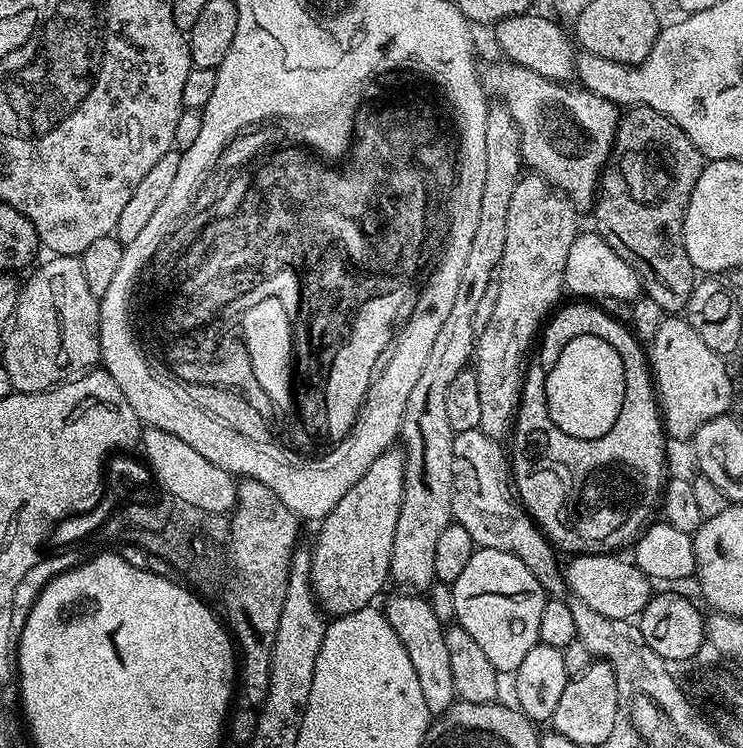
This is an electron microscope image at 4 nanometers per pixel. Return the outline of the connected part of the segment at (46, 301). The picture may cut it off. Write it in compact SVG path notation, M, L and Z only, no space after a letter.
M53 255L28 281L23 281L20 297L16 300L16 311L12 314L8 337L4 340L2 362L10 382L17 392L47 392L66 380L71 380L91 369L100 359L100 335L98 318L100 302L90 294L90 286L82 274L82 266L75 256Z

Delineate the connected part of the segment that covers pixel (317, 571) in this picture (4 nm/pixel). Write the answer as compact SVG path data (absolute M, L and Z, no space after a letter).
M393 446L383 452L370 464L370 470L346 490L342 502L330 510L330 514L319 521L320 533L316 545L311 545L312 554L312 594L317 604L329 617L345 616L354 610L362 610L373 603L372 600L384 588L384 579L389 579L388 563L394 546L394 526L398 522L398 510L402 506L402 486L404 485L404 454Z

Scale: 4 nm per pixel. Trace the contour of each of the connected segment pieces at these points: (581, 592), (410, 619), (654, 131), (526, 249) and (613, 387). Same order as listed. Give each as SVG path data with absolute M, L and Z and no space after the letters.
M576 554L569 560L572 561L569 564L567 561L563 569L567 591L572 592L575 599L586 602L590 610L606 614L606 618L632 620L639 617L646 602L654 595L653 581L631 559L623 560L620 554Z
M400 595L404 596L392 596L382 604L384 617L390 622L394 634L398 634L402 646L406 646L406 654L410 654L410 663L414 666L414 674L418 674L418 686L422 689L422 698L426 698L429 713L433 717L442 716L458 699L454 690L454 677L450 671L450 650L446 650L445 625L440 624L434 616L423 595Z
M632 106L621 115L620 124L616 128L616 141L612 143L612 154L608 157L608 163L604 165L604 172L600 175L599 199L594 204L594 213L596 212L594 230L604 239L606 246L610 246L610 250L614 250L614 254L618 254L618 258L622 258L622 262L626 262L636 271L640 279L641 289L643 289L648 298L658 302L658 306L666 314L680 314L687 309L688 299L698 279L696 267L690 262L690 254L686 254L686 246L684 245L684 219L686 218L686 210L690 202L690 194L694 194L694 186L702 174L705 163L704 155L700 153L698 146L694 146L694 142L690 142L687 134L674 122L670 122L670 118L666 118L666 114L662 114L653 108Z
M521 175L518 186L514 186L510 215L506 218L506 250L502 250L498 279L494 284L492 313L479 329L474 353L474 371L477 376L482 413L479 430L496 441L503 441L503 436L507 437L513 431L516 409L520 407L520 391L524 385L526 361L529 359L528 347L531 349L534 344L532 335L535 337L541 331L550 313L561 303L560 292L565 291L566 257L570 254L570 246L574 246L574 238L578 234L576 215L578 215L577 209L568 201L567 196L557 192L543 176Z
M593 336L574 338L566 343L545 382L546 406L558 430L579 440L593 440L602 438L618 422L624 401L624 363L610 342Z

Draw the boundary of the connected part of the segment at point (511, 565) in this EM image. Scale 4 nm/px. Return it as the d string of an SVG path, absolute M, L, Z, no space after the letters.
M476 548L462 574L451 585L454 596L455 623L470 633L479 648L490 658L496 671L514 674L526 654L540 643L540 625L546 593L530 574L530 566L513 552Z

